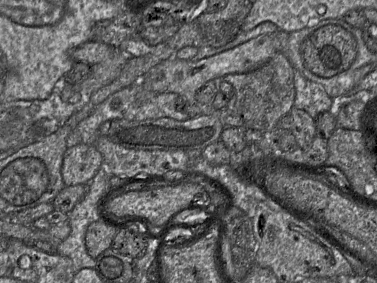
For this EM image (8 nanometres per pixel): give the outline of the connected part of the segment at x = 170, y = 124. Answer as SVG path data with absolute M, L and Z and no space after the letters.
M203 114L183 121L168 117L142 121L113 119L100 126L100 135L130 149L191 151L204 150L206 146L220 140L223 129L223 124L216 116Z

